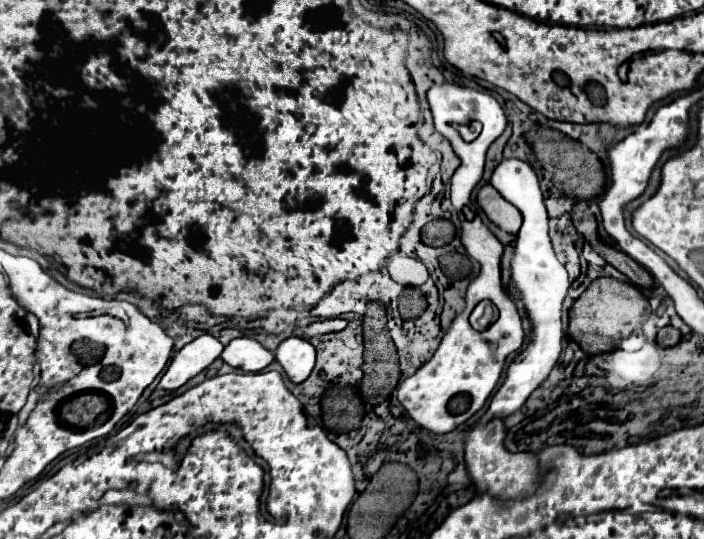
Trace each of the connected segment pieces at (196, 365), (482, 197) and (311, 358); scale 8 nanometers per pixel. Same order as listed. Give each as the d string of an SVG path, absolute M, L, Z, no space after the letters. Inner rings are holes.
M209 333L197 337L189 345L185 345L181 351L175 353L167 373L161 377L161 387L167 391L175 391L181 385L185 385L191 377L195 377L199 371L209 367L223 351L223 345Z
M485 185L479 189L477 193L477 203L483 207L483 211L487 213L487 217L501 227L507 233L517 233L523 217L519 215L519 209L515 209L515 205L511 205L509 201L505 201L499 191L491 185Z
M289 337L285 339L277 351L275 351L275 361L285 369L287 377L293 383L303 383L315 365L315 349L309 341L299 339L299 337Z

